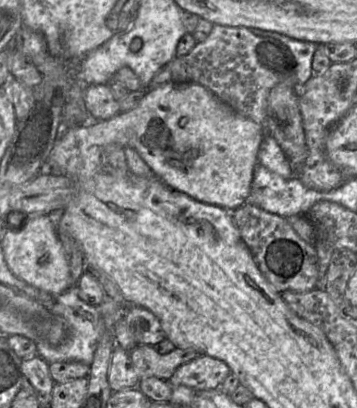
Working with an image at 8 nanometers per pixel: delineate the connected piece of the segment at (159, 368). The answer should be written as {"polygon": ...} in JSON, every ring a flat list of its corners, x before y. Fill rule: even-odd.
{"polygon":[[138,345,130,351,130,358,140,379,156,377,169,381,175,370,199,354,191,349,175,347,166,354,159,354,152,346]]}

